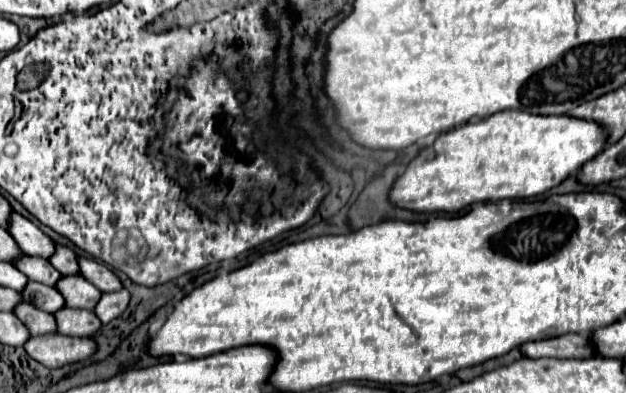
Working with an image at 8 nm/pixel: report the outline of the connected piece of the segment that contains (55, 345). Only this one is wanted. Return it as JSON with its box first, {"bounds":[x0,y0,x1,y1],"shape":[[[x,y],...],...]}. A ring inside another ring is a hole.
{"bounds":[25,333,97,369],"shape":[[[55,333],[31,337],[25,343],[25,351],[29,351],[29,357],[39,361],[47,369],[61,369],[65,365],[89,359],[93,353],[97,353],[97,343],[93,339],[65,337]]]}

